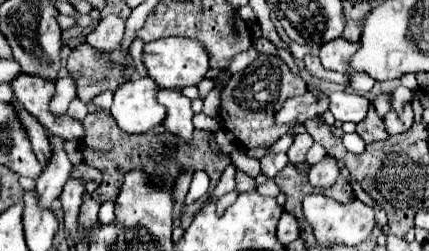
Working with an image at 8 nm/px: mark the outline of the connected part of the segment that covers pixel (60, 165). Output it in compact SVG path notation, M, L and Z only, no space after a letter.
M49 134L51 144L53 144L53 158L49 162L49 166L45 166L45 170L41 172L41 176L37 178L37 200L41 208L51 208L51 202L55 198L59 198L63 184L69 178L71 172L71 162L63 152L63 138Z

